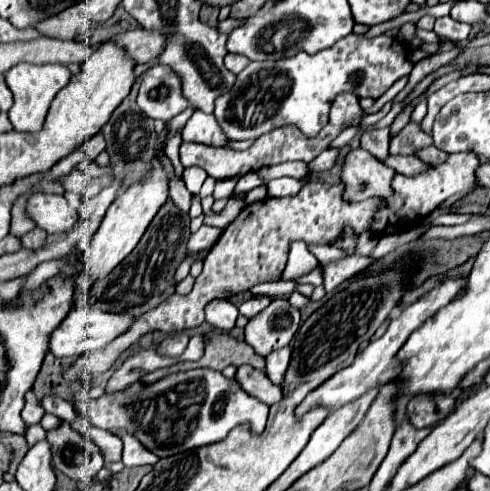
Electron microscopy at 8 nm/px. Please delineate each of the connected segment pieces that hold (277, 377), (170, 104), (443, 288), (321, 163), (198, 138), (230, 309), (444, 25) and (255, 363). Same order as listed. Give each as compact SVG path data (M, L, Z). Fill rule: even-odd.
M282 347L280 351L272 351L272 355L266 357L266 377L280 385L284 379L284 371L288 369L288 359L290 359L290 347Z
M160 63L142 75L136 103L144 115L162 121L170 121L188 107L188 101L180 95L180 79Z
M446 277L446 279L444 279L442 283L438 283L434 289L430 289L428 293L424 293L416 303L408 305L408 307L400 313L400 317L396 317L396 319L390 321L386 333L384 333L380 339L370 341L370 345L368 345L364 351L360 351L360 353L356 355L356 361L354 361L350 367L338 371L334 377L330 377L326 383L322 383L316 391L308 393L308 397L304 399L304 403L300 403L300 407L296 409L296 415L300 417L300 415L304 415L306 411L310 411L310 409L316 407L316 405L324 405L324 407L330 407L330 409L336 407L336 409L338 409L338 407L342 407L344 403L350 403L352 399L358 399L358 397L364 395L366 391L370 391L370 389L374 389L374 387L382 387L384 383L390 383L392 379L396 379L396 377L400 375L400 363L396 363L394 355L400 351L400 345L408 341L408 335L410 335L416 327L420 327L420 323L424 323L424 319L428 319L428 315L434 315L436 309L444 307L444 303L450 303L450 301L460 293L460 289L462 289L464 285L466 285L466 277Z
M326 149L308 165L308 169L310 171L328 171L334 165L336 157L338 157L338 149Z
M200 109L194 111L194 115L188 119L186 127L182 129L182 141L204 143L204 145L212 145L212 147L228 145L228 137L222 133L220 125L216 123L216 117L208 115Z
M216 299L206 307L206 321L216 329L230 331L236 325L236 319L238 319L238 307L228 299Z
M450 15L436 19L433 31L441 36L445 36L452 41L463 41L469 36L471 25L454 21Z
M206 333L204 335L204 357L196 363L184 363L172 367L174 371L186 371L186 369L196 369L196 367L206 367L214 371L222 371L228 365L240 367L240 365L252 365L254 369L264 369L264 357L256 355L252 347L244 341L236 341L234 337L226 333Z

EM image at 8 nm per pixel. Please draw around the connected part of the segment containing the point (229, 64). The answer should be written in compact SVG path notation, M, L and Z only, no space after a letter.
M228 53L226 57L224 57L224 65L226 65L226 69L230 71L230 73L240 73L242 71L242 67L246 67L248 65L248 59L244 59L244 55L232 55L232 53Z

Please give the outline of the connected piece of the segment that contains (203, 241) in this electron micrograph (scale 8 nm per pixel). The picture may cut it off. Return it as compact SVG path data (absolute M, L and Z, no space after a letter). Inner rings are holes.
M202 225L194 235L190 235L190 241L188 241L188 251L200 251L204 249L206 245L214 245L216 239L220 237L220 229L216 227L206 227Z

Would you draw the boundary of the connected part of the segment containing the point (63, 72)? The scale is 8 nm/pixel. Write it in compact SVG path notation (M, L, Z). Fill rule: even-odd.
M18 63L6 73L6 83L14 95L14 105L8 111L10 123L14 131L20 133L34 133L40 131L44 125L44 117L50 109L52 99L56 93L70 81L72 73L64 65L30 65L30 63Z

